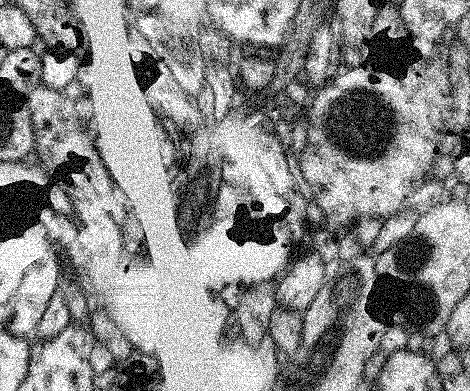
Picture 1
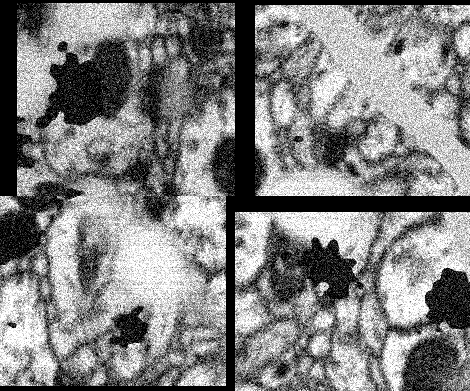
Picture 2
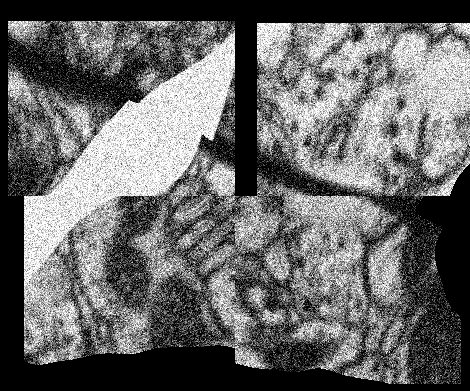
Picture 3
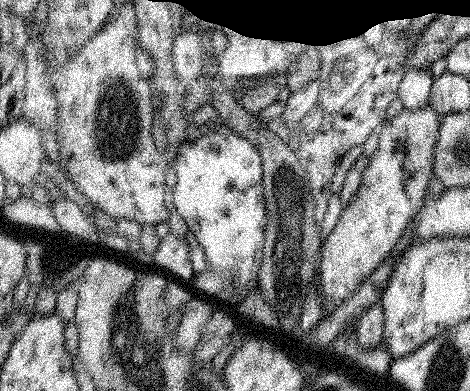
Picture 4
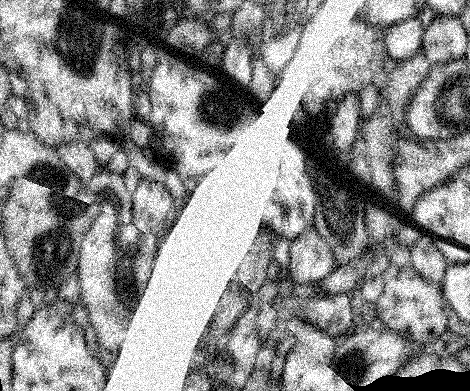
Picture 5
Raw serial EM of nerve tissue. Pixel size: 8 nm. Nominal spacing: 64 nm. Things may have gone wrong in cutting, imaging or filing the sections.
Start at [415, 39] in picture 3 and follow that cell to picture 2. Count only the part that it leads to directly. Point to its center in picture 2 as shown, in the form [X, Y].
[469, 39]

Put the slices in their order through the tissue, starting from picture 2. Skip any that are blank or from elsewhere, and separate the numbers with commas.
2, 5, 1, 4, 3

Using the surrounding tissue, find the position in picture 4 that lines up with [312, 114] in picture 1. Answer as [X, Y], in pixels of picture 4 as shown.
[147, 115]

